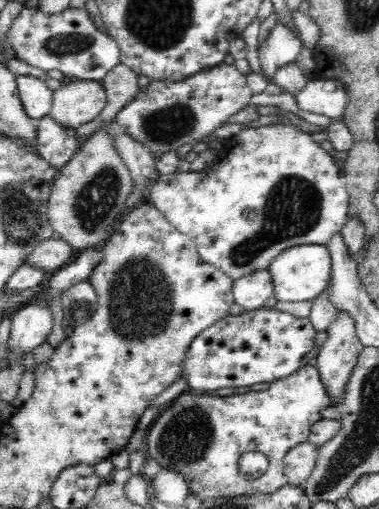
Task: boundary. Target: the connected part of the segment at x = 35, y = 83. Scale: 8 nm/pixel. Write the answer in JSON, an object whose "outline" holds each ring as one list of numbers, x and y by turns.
{"outline":[[16,76,16,85,24,112,31,120,43,119,52,106,52,93,45,81,35,76]]}

